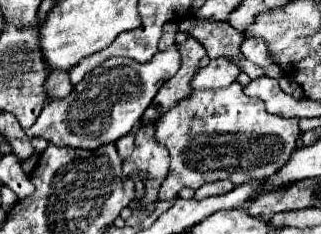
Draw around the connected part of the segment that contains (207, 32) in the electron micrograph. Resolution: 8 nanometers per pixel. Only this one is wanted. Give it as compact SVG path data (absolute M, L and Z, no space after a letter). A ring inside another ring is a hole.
M187 17L179 23L179 31L187 33L189 37L197 39L205 49L211 59L215 57L227 57L233 59L251 79L257 79L265 73L261 73L261 67L253 65L241 55L241 41L243 35L233 29L229 23L221 21L197 21L195 17Z

